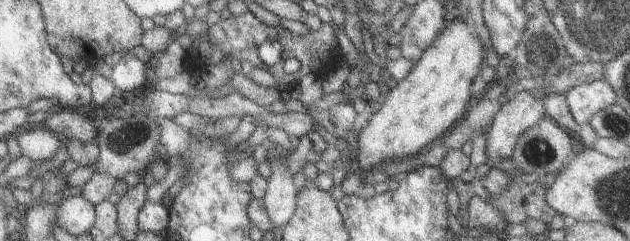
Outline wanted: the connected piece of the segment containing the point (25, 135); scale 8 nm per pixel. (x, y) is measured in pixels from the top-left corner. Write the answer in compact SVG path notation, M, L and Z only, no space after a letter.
M43 127L23 128L16 135L20 155L35 163L51 162L60 145L60 137Z

